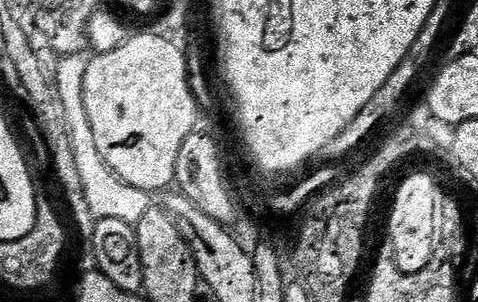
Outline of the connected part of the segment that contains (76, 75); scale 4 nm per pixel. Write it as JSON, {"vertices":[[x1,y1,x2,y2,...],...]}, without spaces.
{"vertices":[[77,54,75,56,61,56,55,61,55,65,56,77,54,81,54,92,56,96,57,94,60,95,60,99,58,99,58,105,64,112,65,125,68,128,68,132,72,138,74,157,76,163,78,164,78,175,81,178,82,190,84,191,83,203,86,205,87,211,91,213,91,215,95,217,96,220,109,220,110,218,118,218,118,222,126,222,127,224,135,226,136,223,139,222,142,218,142,214,146,214,146,210,148,209,148,207,150,207,150,196,149,193,138,190,134,186,130,186,125,180,123,180,122,178,118,178,116,175,114,175,114,173,112,173,112,167,110,167,108,163,104,161,104,159,102,158,102,154,98,154,98,146,94,142,94,130,90,130,90,118,86,118,86,102,84,101,84,83,86,82,86,70,88,69,88,60,80,54]]}

